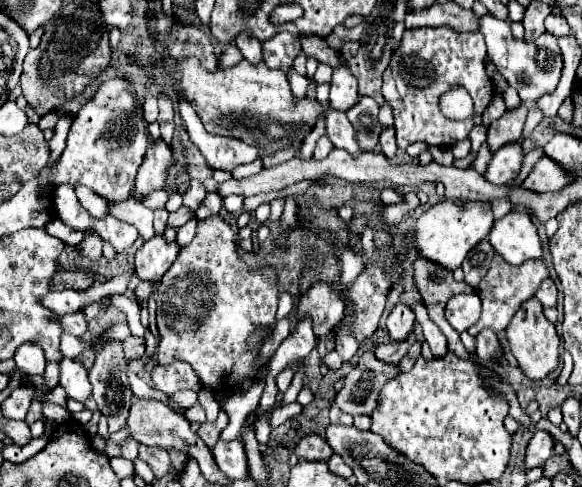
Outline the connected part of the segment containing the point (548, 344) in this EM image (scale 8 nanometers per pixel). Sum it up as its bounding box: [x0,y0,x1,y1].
[506,297,560,379]

